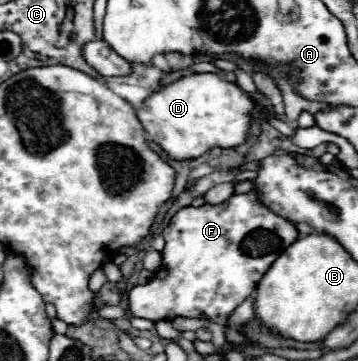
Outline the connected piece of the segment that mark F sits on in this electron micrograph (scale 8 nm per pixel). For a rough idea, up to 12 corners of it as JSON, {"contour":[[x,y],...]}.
{"contour":[[254,191],[186,207],[128,295],[220,325],[298,239]]}

